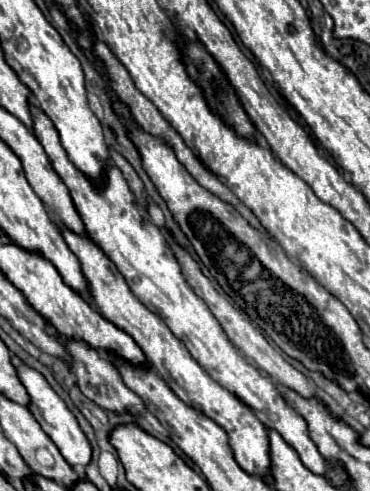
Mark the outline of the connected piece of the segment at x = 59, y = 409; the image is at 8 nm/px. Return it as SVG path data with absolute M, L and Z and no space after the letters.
M12 355L10 361L12 361L12 365L14 365L16 373L18 373L18 379L22 381L22 385L24 385L26 391L28 391L28 397L30 397L28 409L30 409L30 413L34 415L34 419L40 423L40 427L42 427L42 429L46 431L46 435L54 441L54 445L60 449L62 457L64 457L70 465L86 467L86 465L90 463L92 451L90 451L90 443L88 443L86 435L82 433L76 417L72 415L72 411L70 411L70 409L66 407L66 403L54 393L54 389L48 385L48 381L42 377L40 371L28 367L28 365L26 365L24 361L20 361L16 355Z

